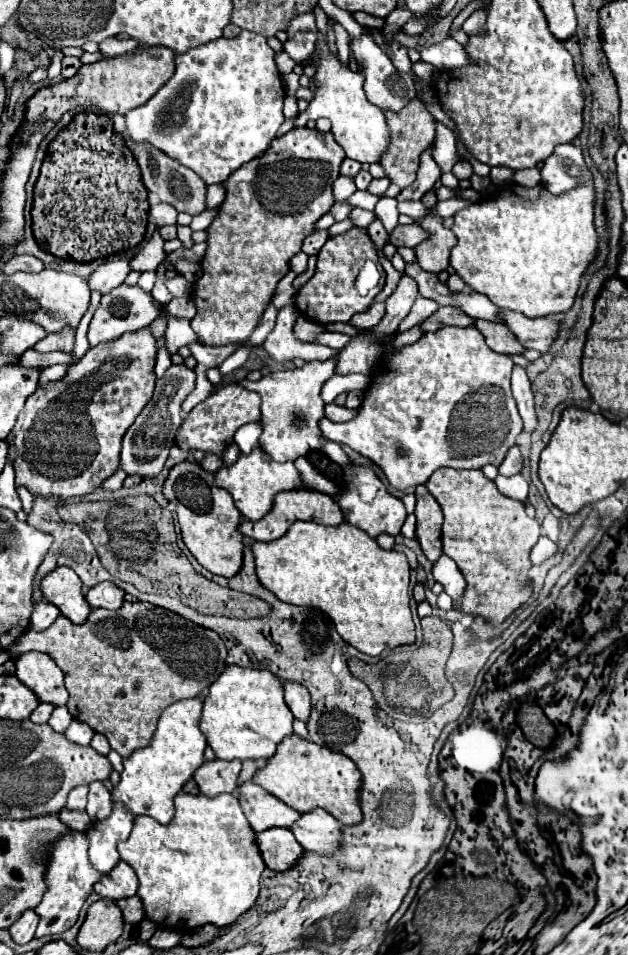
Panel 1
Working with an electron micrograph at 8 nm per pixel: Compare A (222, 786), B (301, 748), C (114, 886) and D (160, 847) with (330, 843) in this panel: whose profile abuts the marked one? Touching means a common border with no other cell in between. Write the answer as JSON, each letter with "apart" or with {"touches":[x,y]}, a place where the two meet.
{"A":"apart","B":{"touches":[325,810]},"C":"apart","D":{"touches":[295,839]}}

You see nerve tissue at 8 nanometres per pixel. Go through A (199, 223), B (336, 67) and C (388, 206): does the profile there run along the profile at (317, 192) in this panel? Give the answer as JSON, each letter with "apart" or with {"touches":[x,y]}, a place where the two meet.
{"A":{"touches":[212,218]},"B":{"touches":[339,144]},"C":"apart"}

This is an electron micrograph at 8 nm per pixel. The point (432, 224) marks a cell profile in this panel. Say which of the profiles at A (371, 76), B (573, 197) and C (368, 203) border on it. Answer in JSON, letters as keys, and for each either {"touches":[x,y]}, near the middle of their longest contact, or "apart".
{"A":"apart","B":{"touches":[453,247]},"C":"apart"}

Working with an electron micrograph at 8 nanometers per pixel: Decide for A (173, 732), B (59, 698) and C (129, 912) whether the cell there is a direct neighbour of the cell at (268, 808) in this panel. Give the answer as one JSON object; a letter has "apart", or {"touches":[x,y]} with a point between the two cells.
{"A":"apart","B":"apart","C":"apart"}

